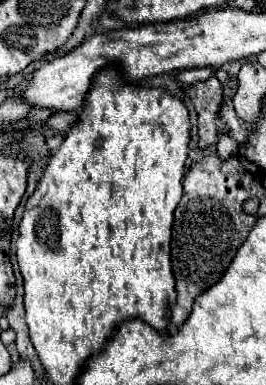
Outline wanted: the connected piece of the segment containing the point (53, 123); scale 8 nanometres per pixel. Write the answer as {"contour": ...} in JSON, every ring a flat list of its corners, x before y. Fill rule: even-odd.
{"contour":[[57,112,49,118,49,126,51,128,57,128,59,132,67,132,67,124,73,124,77,122,77,112]]}

